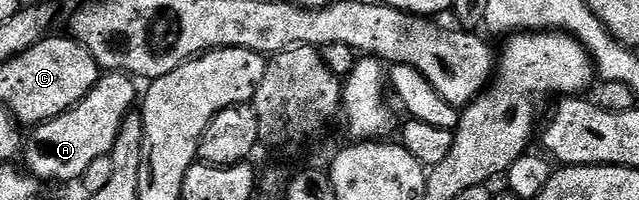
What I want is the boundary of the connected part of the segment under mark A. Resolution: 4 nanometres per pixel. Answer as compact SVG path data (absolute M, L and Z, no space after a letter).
M103 72L98 82L88 91L88 95L81 97L74 107L67 113L61 113L59 117L53 117L51 121L43 121L41 125L29 134L24 145L25 168L33 173L43 183L54 181L77 182L84 175L84 170L101 157L109 157L112 147L116 143L116 135L120 135L120 127L126 116L135 108L140 93L134 90L135 78L124 73Z

